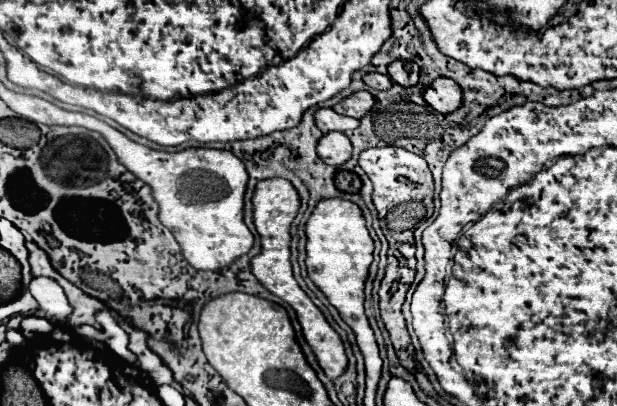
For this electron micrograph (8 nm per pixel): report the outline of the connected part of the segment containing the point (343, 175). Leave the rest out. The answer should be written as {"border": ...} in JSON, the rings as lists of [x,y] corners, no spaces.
{"border":[[[338,170],[334,176],[334,182],[336,182],[336,188],[342,192],[358,192],[362,186],[362,180],[350,170]]]}

